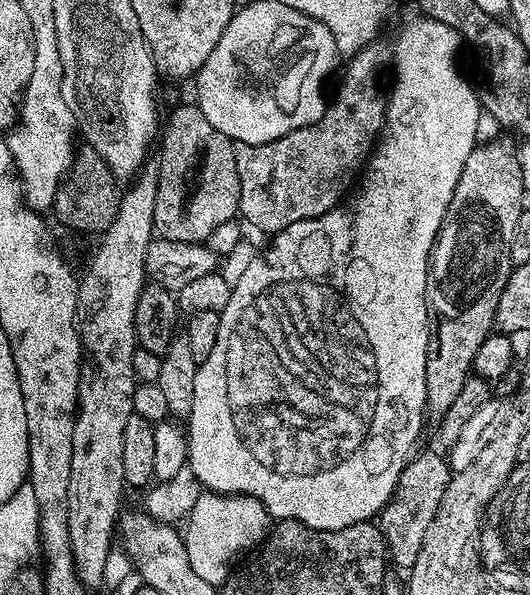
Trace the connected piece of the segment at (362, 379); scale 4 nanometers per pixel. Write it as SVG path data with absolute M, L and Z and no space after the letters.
M418 16L411 26L403 28L398 44L392 48L394 91L388 94L386 121L364 167L360 185L353 191L354 199L352 194L349 201L335 206L327 214L288 224L288 228L269 239L270 247L255 256L248 268L244 268L244 276L240 276L240 280L231 286L228 304L220 312L220 332L216 332L216 344L208 360L198 363L196 392L192 392L192 412L188 419L188 465L198 477L199 487L215 494L247 494L264 504L271 519L294 518L317 530L339 530L357 522L371 521L381 515L386 501L394 495L398 477L410 461L415 449L413 446L422 434L422 418L426 414L424 368L430 343L430 317L426 315L426 271L430 250L448 204L452 204L456 180L460 180L460 172L464 172L464 160L468 160L479 141L478 121L484 118L471 79L469 82L458 71L458 42L460 46L460 35L448 28L448 24L440 24L440 20L425 16Z

